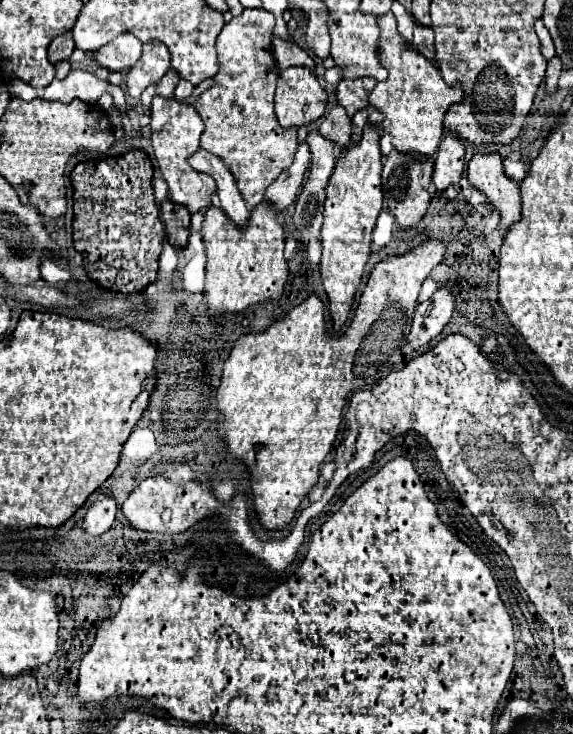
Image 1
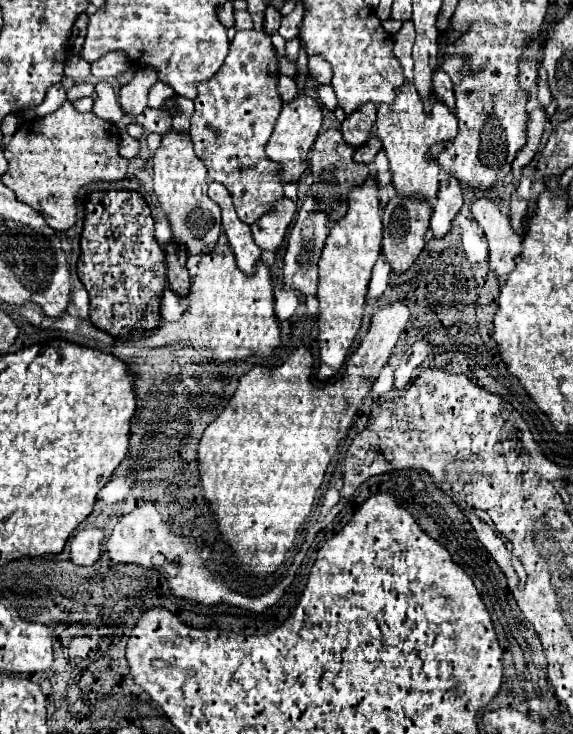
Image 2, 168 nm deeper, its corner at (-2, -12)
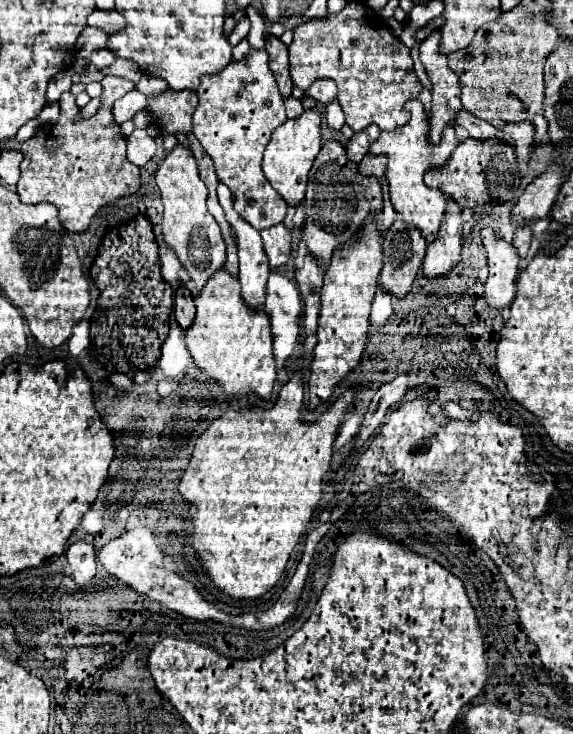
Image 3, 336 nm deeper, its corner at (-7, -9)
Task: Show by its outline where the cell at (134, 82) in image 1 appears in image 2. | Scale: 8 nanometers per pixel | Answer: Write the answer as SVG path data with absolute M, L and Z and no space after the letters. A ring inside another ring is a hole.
M144 66L138 68L134 80L126 86L120 88L118 92L118 104L124 110L124 114L142 114L148 102L148 90L152 88L152 84L158 80L158 74L152 72L152 68Z

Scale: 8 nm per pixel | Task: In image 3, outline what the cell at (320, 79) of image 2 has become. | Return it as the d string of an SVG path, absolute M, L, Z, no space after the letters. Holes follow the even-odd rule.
M317 79L307 91L305 95L313 97L319 103L331 103L337 97L337 85L333 83L333 79Z

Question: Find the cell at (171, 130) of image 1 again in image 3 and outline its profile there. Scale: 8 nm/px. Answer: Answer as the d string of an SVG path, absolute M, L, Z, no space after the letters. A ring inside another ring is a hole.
M175 145L155 173L157 187L163 195L163 239L177 253L183 267L201 291L205 281L225 265L225 243L215 217L207 211L207 187L199 177L199 165L185 145Z

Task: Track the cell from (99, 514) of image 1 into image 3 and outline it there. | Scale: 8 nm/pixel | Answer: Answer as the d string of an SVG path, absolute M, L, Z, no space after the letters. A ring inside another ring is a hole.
M77 541L67 549L67 573L75 579L77 585L85 585L95 577L95 565L97 565L97 555L95 547L85 541Z

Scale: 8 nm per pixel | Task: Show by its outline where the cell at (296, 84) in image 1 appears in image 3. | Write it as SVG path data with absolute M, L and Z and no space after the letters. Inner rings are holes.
M315 107L305 109L295 119L287 119L281 127L273 131L271 141L265 147L265 155L263 155L263 173L273 185L273 189L289 205L299 205L299 201L305 197L307 175L319 149L321 149L321 113Z

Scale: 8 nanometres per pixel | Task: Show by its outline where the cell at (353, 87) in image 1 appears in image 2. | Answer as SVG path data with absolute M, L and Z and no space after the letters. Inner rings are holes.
M364 104L360 112L356 110L352 116L346 116L346 120L342 122L340 132L344 136L344 142L350 144L352 148L364 146L370 138L370 128L374 122L376 122L376 106Z

